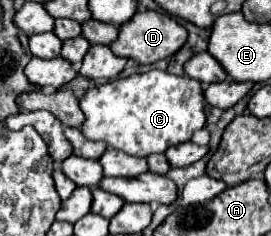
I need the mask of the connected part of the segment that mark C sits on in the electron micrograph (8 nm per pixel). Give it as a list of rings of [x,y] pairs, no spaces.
[[[162,70],[104,82],[86,92],[80,108],[86,114],[80,130],[88,140],[106,142],[110,148],[138,158],[164,152],[172,144],[188,142],[192,134],[206,124],[202,84],[194,78],[174,76]]]

